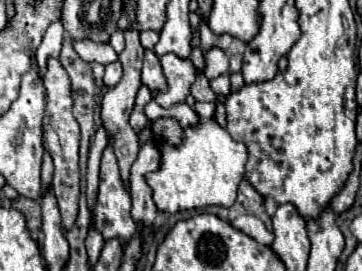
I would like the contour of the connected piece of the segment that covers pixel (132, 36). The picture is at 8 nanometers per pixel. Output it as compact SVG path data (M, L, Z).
M130 27L130 31L124 31L124 37L126 37L126 49L120 53L120 63L124 67L124 75L120 79L120 83L112 89L108 89L108 93L104 95L102 99L102 111L100 111L100 119L102 119L102 127L106 129L106 135L108 135L108 141L112 143L114 147L114 155L118 159L118 165L120 165L120 175L122 175L122 183L126 189L130 189L130 181L128 181L128 175L130 175L130 167L138 155L138 137L136 137L136 131L130 127L128 123L128 115L134 107L134 99L136 99L136 93L140 89L140 69L142 69L142 59L144 59L144 47L140 45L140 39L138 39L140 31L134 31L134 27Z

